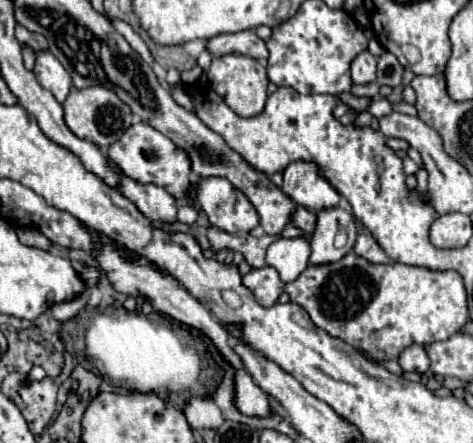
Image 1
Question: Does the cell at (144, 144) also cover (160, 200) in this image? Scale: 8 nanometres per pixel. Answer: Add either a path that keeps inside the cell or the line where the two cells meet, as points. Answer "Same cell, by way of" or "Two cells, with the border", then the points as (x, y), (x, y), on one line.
Two cells, with the border (122, 173), (139, 184), (160, 186), (180, 202)

